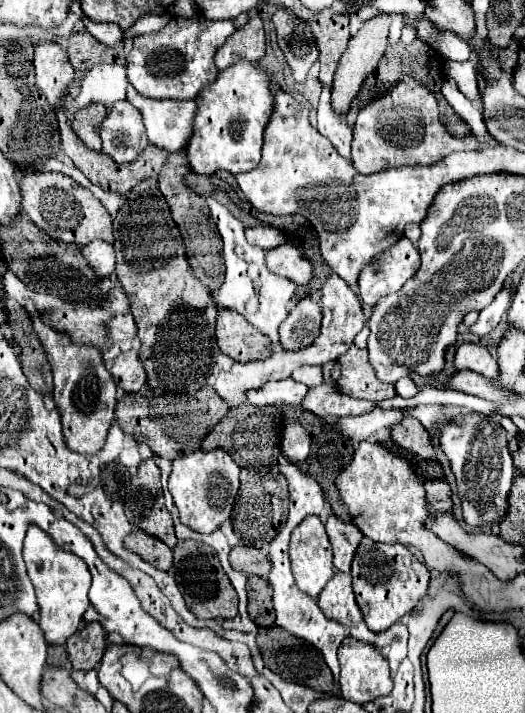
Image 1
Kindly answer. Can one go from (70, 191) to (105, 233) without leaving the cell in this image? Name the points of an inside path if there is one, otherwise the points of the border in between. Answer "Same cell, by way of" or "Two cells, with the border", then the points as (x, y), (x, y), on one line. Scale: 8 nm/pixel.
Same cell, by way of (82, 197)

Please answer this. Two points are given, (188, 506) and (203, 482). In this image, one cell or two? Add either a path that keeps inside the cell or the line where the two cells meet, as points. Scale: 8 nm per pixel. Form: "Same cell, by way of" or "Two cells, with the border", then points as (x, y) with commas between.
Same cell, by way of (196, 495)

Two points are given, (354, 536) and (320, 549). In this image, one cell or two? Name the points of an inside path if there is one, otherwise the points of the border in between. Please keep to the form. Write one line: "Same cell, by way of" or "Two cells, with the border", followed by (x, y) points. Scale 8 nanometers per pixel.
Two cells, with the border (326, 525), (326, 532), (329, 536), (329, 541), (334, 555), (334, 558), (332, 558), (332, 560), (335, 569)

